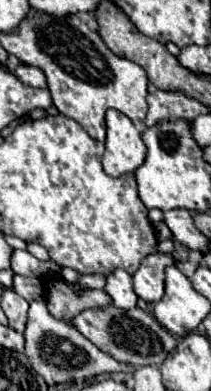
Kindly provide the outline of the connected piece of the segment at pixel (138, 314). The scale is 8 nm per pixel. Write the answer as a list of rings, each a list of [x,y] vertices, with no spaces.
[[[108,305],[104,309],[88,309],[72,319],[72,327],[76,327],[86,339],[90,339],[98,349],[112,355],[116,361],[140,367],[140,365],[162,365],[168,353],[176,347],[176,337],[164,329],[156,317],[138,307],[134,309],[118,309]]]

